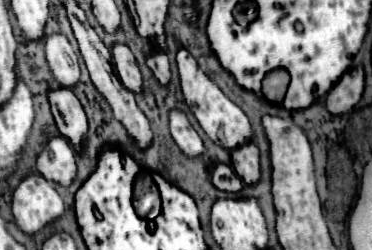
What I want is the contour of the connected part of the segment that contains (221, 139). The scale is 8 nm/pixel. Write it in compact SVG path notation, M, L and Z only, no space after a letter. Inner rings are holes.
M186 49L178 51L176 61L178 61L178 69L180 69L180 81L182 81L184 101L186 101L186 105L190 105L190 109L192 109L194 117L198 119L200 127L204 129L204 133L212 141L220 143L222 147L226 147L230 151L236 149L236 147L240 147L240 145L250 143L250 139L252 139L252 125L250 125L250 119L246 117L246 113L238 105L234 105L218 89L218 85L212 79L208 79L208 75L198 67L196 59Z

